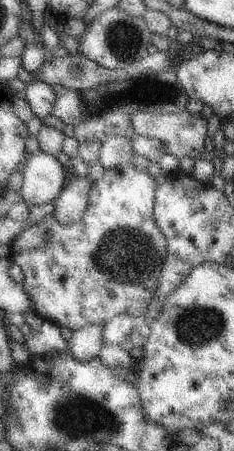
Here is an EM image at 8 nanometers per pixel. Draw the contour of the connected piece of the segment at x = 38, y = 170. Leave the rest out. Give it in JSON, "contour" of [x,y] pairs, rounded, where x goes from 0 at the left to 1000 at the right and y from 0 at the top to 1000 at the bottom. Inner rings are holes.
{"contour":[[[120,341],[81,377],[98,395],[77,428],[115,457],[218,450],[269,419],[274,377],[218,341]]]}

